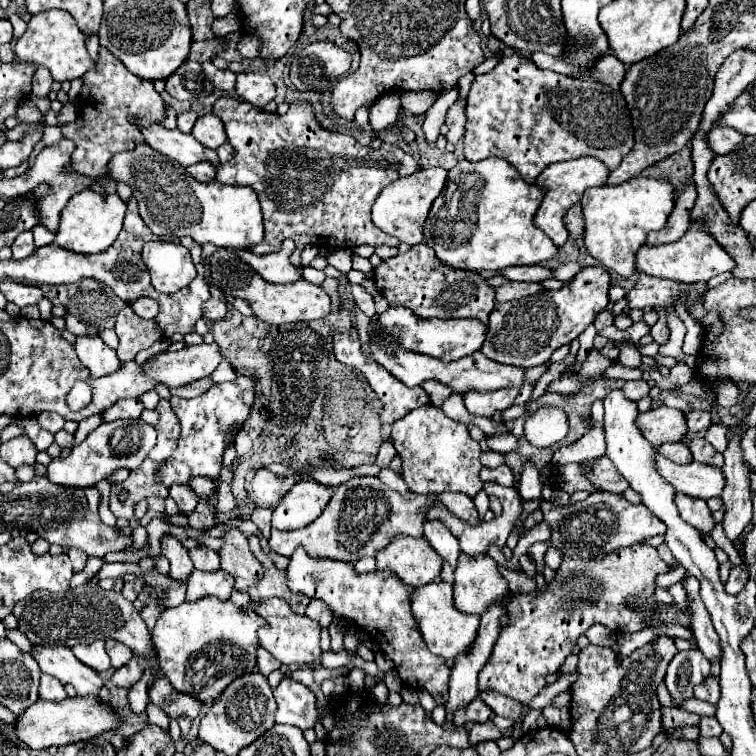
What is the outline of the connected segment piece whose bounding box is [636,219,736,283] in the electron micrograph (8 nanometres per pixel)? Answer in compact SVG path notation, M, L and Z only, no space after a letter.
M696 219L690 221L688 231L674 243L660 245L660 247L650 247L644 244L636 255L636 269L642 273L648 273L652 277L664 277L664 279L672 279L678 283L698 283L698 281L708 281L714 275L732 271L736 267L736 261L732 261L732 257L728 255L728 251L714 239L714 235L710 235L704 229L704 221Z

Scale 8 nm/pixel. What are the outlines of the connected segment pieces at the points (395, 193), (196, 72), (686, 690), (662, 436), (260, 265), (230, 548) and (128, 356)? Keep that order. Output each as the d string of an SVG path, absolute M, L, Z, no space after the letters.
M430 167L430 169L420 169L404 179L398 179L396 183L388 185L372 207L374 225L378 229L382 229L384 233L400 239L402 243L418 245L422 241L424 219L428 217L428 211L430 211L434 199L442 193L446 177L448 177L448 171L444 167Z
M186 61L180 65L180 71L166 79L166 91L180 101L200 101L214 93L214 87L208 83L208 77L198 61Z
M700 649L678 651L666 671L666 687L674 699L674 705L692 697L692 689L710 675L710 661L702 655Z
M666 405L640 413L636 417L636 427L656 447L664 443L672 443L672 441L674 443L682 441L684 431L688 429L684 413L678 409L670 409Z
M290 239L284 241L280 253L272 255L254 255L250 249L232 249L232 251L268 283L292 283L302 277L302 269L294 267L288 261L288 255L294 251L294 243Z
M230 529L222 539L226 541L226 545L218 551L222 559L222 569L236 579L236 591L248 591L264 577L264 567L250 551L248 539L242 531Z
M130 305L116 317L116 335L120 339L116 352L122 362L134 360L138 352L152 347L162 337L160 331L156 331L156 323L138 317Z

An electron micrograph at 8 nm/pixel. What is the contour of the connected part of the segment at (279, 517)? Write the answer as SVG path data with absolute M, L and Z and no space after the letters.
M314 479L298 481L274 509L272 527L274 529L302 529L310 525L328 505L332 497L332 487L322 485Z

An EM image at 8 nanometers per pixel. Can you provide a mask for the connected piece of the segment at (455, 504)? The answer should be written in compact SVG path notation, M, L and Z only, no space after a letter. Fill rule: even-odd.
M448 491L448 493L442 493L440 499L446 503L446 507L458 515L460 519L468 521L470 525L480 525L480 517L478 517L478 511L476 511L476 505L472 501L472 497L464 495L464 493L454 493L454 491Z

